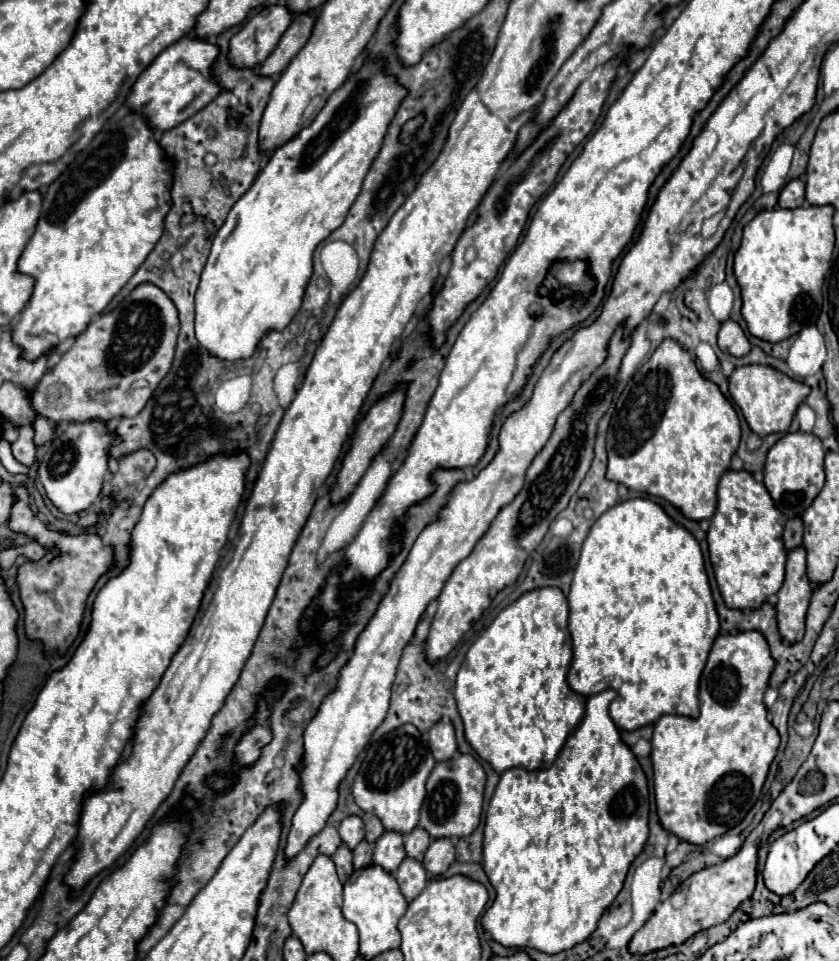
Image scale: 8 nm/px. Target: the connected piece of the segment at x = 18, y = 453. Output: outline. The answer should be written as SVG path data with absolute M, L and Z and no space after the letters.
M30 424L20 426L20 438L12 444L14 458L24 466L32 466L36 460L36 448L32 444L32 436L34 436L34 430Z

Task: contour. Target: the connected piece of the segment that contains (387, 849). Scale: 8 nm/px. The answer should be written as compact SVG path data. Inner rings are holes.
M386 830L374 844L374 864L382 866L388 872L396 872L404 858L406 854L402 834Z

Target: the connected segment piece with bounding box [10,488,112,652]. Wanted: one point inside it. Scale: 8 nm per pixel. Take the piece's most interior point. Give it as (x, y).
(54, 591)

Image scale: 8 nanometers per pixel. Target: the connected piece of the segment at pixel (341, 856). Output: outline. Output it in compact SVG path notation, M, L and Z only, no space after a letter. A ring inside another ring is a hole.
M340 844L340 848L336 850L336 854L332 856L334 864L336 864L336 870L338 870L338 876L342 882L346 882L350 878L350 874L354 872L354 866L352 866L352 850L344 844Z

